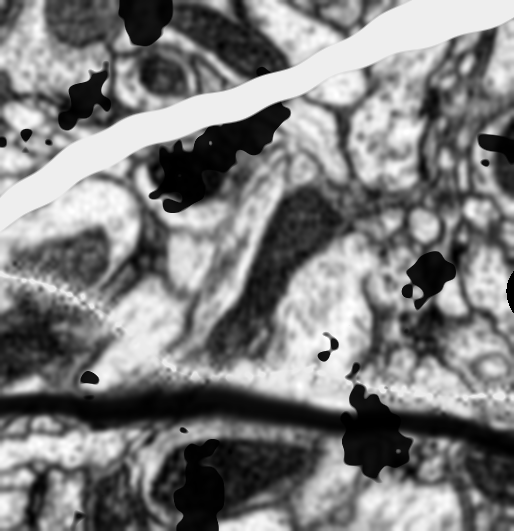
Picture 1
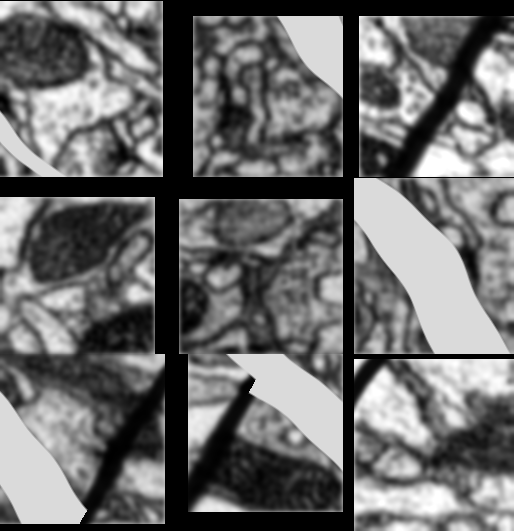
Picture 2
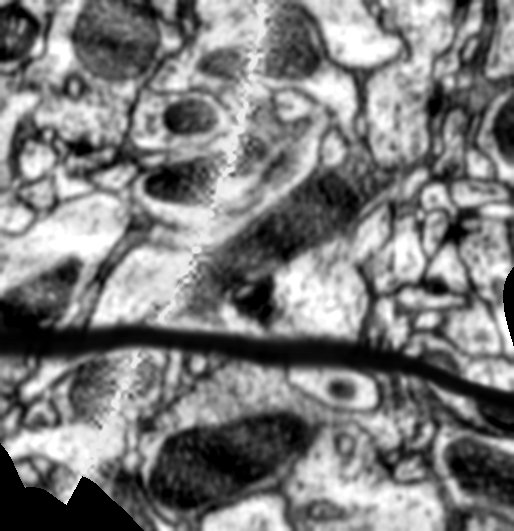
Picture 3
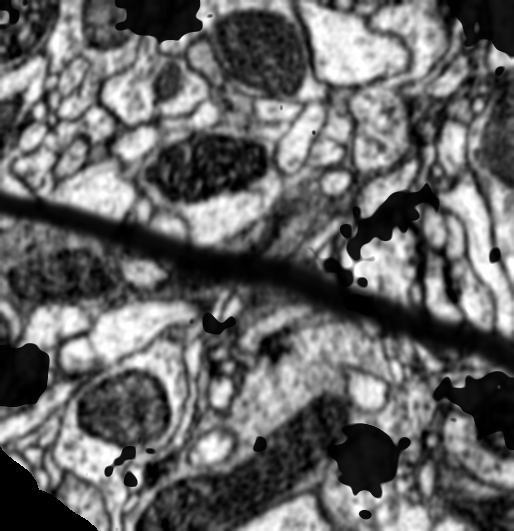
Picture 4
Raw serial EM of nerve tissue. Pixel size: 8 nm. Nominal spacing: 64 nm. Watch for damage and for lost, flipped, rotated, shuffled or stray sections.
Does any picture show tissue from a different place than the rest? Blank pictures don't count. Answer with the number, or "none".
none

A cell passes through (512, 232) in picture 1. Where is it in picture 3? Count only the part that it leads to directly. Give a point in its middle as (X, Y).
(466, 194)

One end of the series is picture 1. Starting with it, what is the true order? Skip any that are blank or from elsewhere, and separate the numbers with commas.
1, 3, 2, 4

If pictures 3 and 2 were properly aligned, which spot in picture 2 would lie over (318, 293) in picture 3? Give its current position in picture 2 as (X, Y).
(53, 423)

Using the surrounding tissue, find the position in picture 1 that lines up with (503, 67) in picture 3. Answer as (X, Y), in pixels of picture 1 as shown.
(501, 75)

